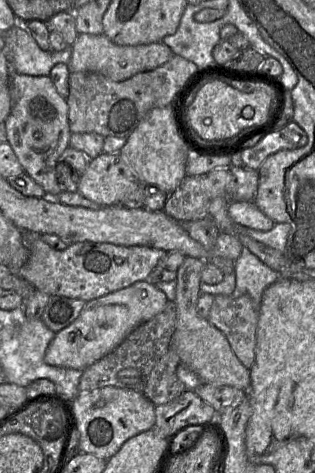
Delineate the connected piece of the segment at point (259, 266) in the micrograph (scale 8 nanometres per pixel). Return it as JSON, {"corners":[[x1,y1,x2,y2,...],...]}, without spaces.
{"corners":[[243,247,240,257,235,261,236,287,233,297,248,295,259,307,264,290,276,283,280,274,264,264,247,247]]}

